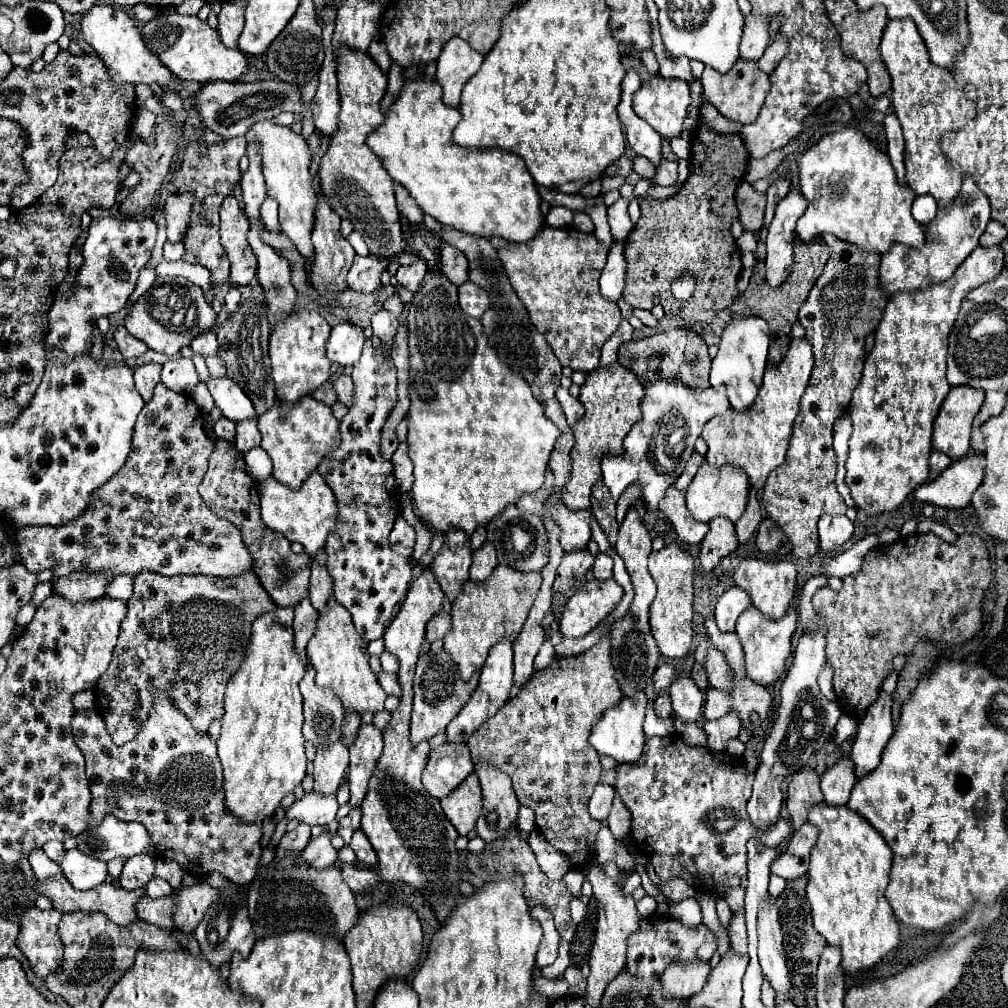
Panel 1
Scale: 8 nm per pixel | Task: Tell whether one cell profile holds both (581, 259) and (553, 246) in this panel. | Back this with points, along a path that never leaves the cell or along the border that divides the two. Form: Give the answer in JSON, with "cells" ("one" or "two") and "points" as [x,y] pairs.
{"cells":"one","points":[[567,257]]}

